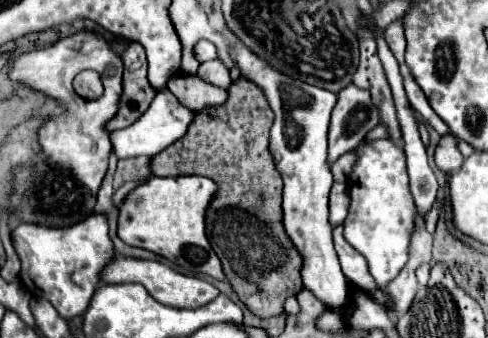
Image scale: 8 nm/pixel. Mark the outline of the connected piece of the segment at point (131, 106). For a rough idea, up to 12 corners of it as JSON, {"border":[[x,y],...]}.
{"border":[[137,42],[121,54],[123,94],[107,132],[133,124],[155,90],[147,80],[145,48]]}

